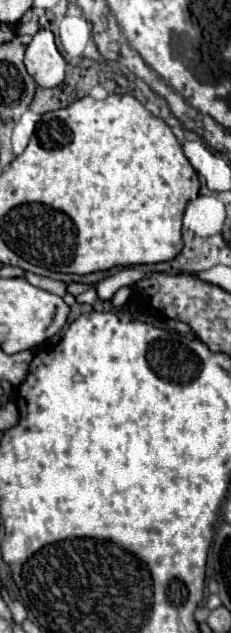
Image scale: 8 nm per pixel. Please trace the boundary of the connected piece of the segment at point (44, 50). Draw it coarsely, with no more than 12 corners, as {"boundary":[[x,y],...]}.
{"boundary":[[49,29],[25,51],[27,73],[39,87],[63,83],[67,63]]}

